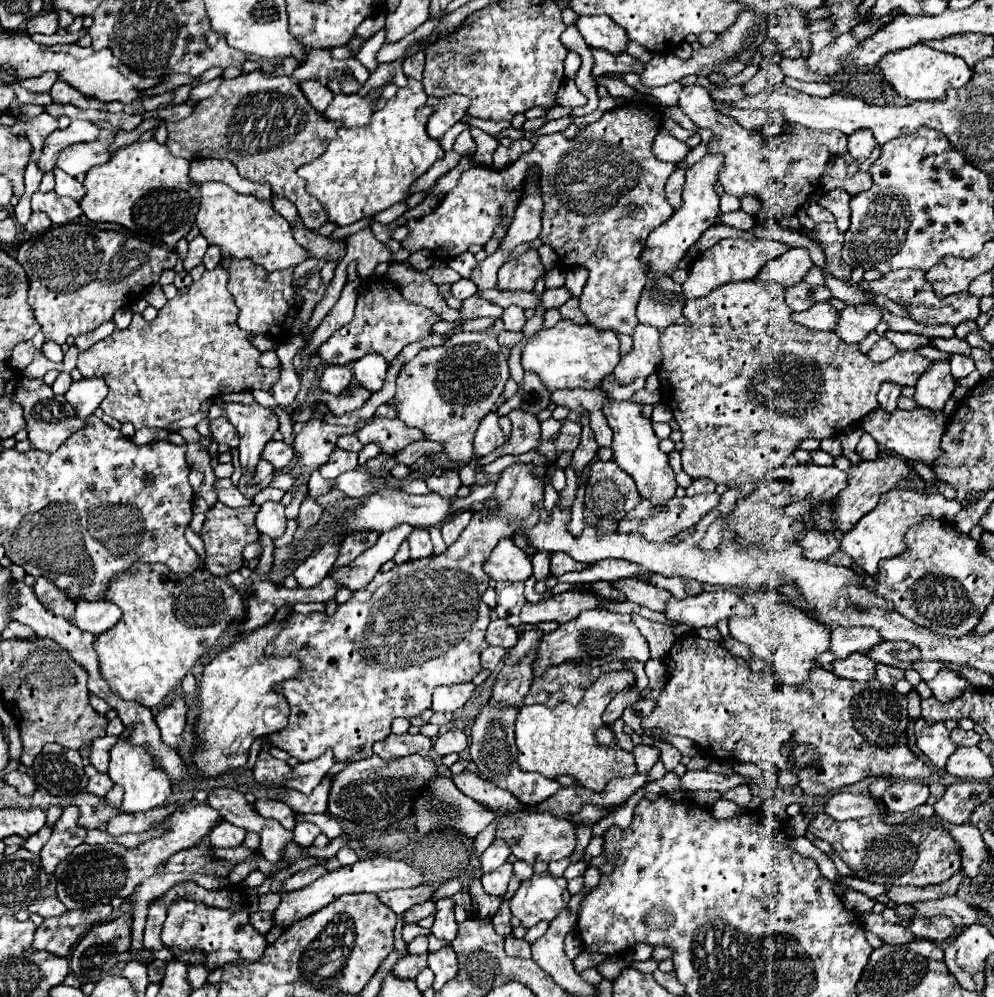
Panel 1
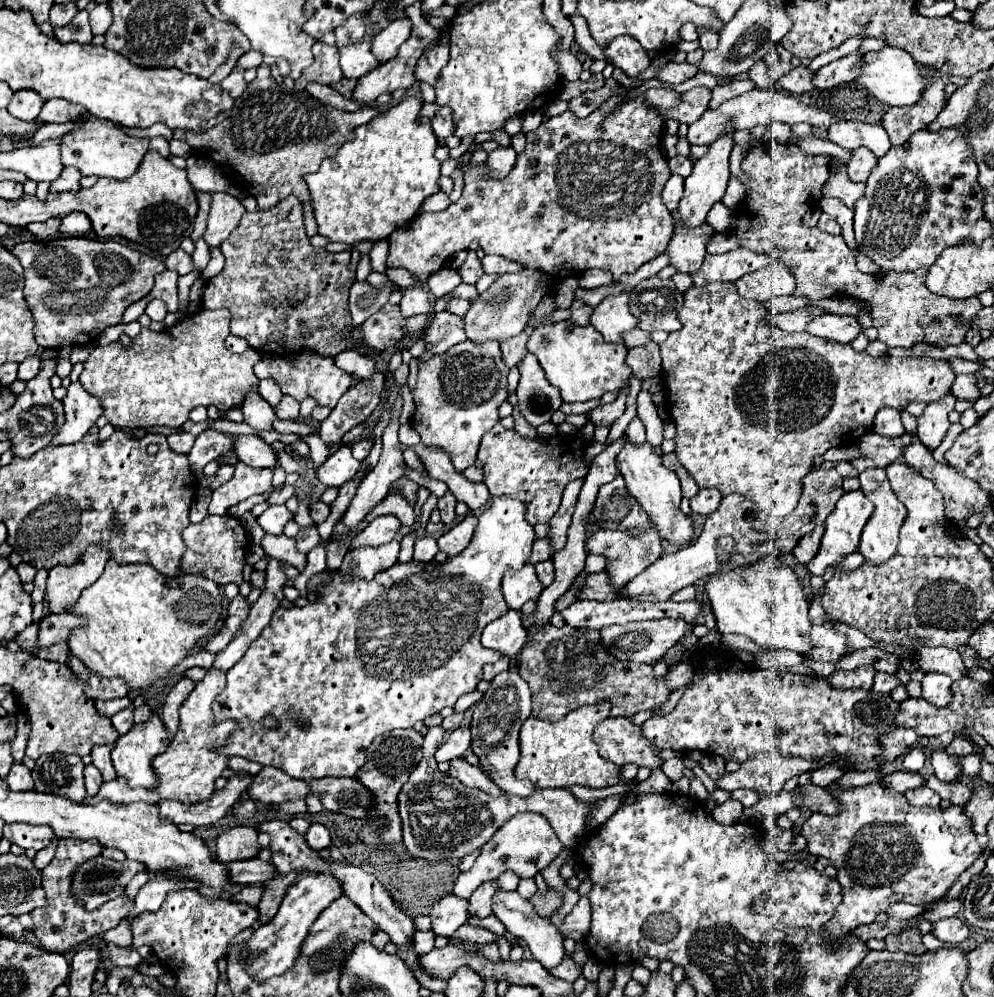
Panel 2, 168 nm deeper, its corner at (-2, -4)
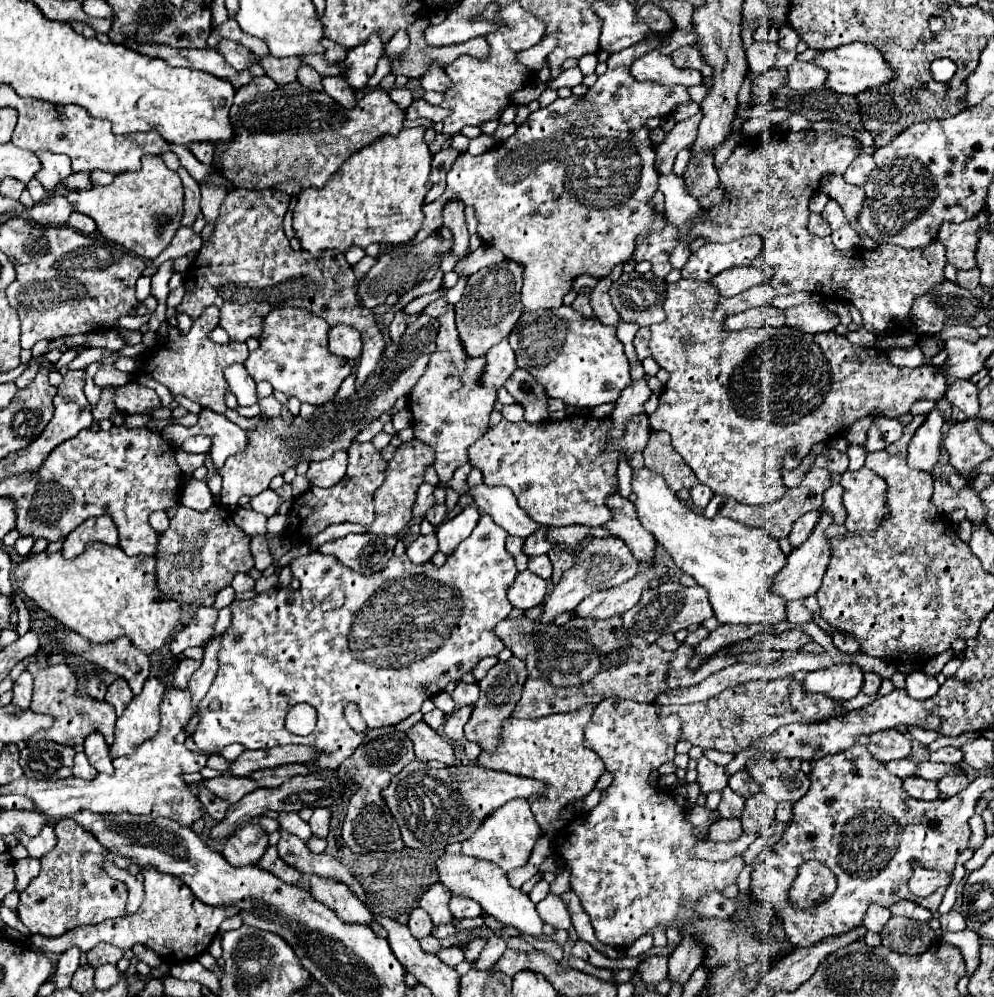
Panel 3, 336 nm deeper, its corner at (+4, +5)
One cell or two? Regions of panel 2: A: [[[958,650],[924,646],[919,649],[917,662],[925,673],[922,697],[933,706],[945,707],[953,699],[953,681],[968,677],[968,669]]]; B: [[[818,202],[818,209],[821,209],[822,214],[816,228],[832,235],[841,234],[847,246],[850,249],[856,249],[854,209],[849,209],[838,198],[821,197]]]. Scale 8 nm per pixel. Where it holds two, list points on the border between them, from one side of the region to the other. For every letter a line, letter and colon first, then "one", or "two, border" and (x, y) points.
A: two, border (925, 673), (927, 671), (941, 671), (953, 680)
B: two, border (822, 212), (825, 211), (838, 224), (841, 233)

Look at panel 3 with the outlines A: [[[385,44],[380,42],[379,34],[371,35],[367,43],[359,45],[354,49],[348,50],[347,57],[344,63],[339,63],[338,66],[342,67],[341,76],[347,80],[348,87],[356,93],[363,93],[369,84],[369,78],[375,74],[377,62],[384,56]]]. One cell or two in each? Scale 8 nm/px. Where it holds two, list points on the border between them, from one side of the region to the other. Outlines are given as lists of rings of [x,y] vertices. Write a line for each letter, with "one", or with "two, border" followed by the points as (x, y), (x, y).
A: one

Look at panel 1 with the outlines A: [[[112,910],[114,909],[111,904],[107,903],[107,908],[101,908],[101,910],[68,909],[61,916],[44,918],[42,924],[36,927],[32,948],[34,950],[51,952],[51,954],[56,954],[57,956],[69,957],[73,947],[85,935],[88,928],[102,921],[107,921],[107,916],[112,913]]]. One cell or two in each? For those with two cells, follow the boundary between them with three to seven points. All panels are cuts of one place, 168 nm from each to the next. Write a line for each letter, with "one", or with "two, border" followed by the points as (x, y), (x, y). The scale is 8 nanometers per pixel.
A: one

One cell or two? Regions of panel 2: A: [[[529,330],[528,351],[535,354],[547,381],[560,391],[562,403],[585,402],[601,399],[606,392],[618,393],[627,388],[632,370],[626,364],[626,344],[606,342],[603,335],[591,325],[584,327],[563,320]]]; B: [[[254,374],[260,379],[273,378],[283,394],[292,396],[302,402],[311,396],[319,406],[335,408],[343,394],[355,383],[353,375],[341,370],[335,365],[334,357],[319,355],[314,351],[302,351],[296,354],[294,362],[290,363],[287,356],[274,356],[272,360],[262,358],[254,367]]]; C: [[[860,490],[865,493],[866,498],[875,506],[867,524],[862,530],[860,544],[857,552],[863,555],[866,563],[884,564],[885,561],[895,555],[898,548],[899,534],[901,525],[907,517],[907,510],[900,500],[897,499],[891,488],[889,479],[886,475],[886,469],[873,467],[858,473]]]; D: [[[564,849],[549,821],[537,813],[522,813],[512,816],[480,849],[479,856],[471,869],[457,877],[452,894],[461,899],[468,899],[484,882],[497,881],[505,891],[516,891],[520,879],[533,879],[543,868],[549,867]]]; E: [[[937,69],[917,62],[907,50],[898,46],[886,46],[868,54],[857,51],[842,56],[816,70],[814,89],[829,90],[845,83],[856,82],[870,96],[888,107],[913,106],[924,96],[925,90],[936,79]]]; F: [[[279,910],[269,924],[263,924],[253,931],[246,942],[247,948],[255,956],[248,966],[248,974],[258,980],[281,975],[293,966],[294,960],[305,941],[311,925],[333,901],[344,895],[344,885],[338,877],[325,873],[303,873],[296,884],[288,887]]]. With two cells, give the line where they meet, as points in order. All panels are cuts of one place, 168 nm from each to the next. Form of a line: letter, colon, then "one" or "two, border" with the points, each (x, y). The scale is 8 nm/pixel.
A: one
B: one
C: one
D: two, border (520, 878), (510, 869), (506, 869), (497, 880)
E: two, border (866, 54), (863, 67), (855, 81)
F: one

